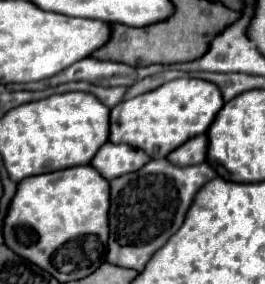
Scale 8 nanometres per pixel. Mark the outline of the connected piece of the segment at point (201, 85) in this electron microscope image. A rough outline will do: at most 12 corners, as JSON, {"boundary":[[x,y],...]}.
{"boundary":[[172,80],[110,110],[110,140],[164,158],[204,134],[216,84]]}

